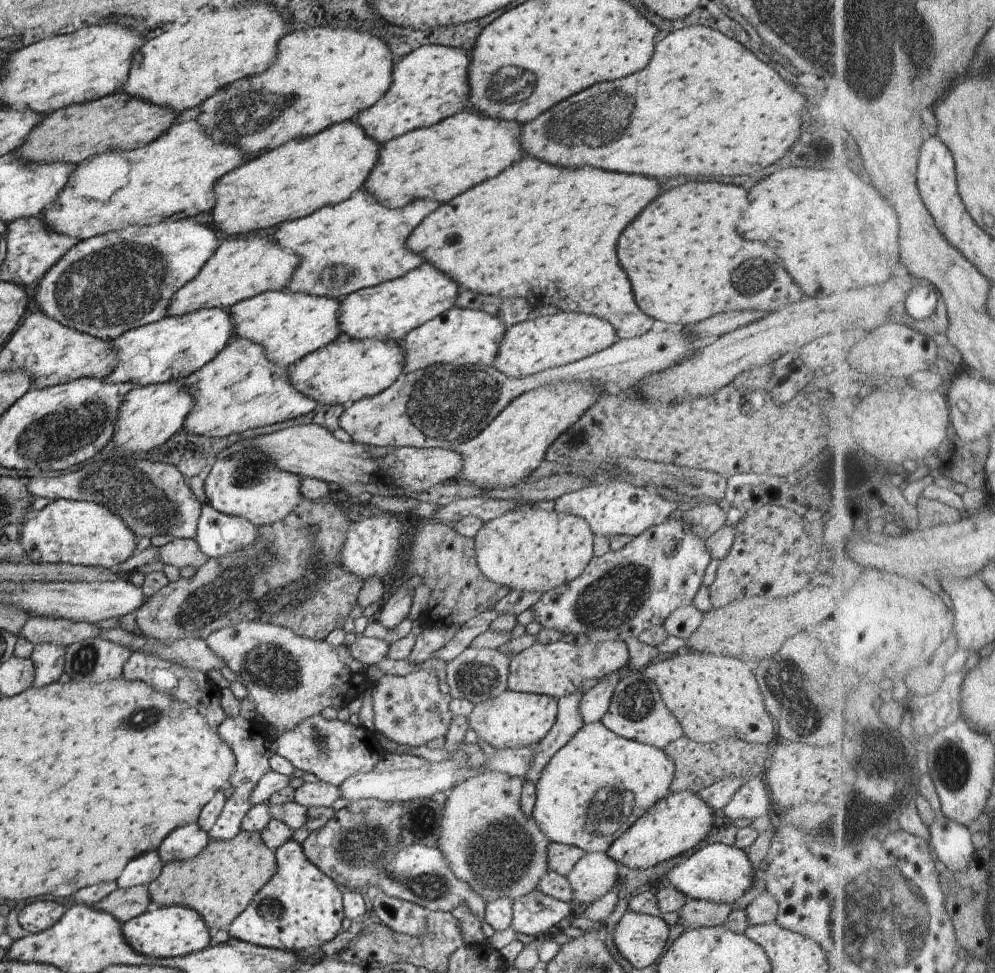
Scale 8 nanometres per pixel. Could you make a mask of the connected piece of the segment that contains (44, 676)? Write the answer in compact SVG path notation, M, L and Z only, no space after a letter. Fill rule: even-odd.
M49 642L33 646L33 652L29 656L34 668L32 685L40 688L48 683L58 682L64 672L65 650L65 646Z

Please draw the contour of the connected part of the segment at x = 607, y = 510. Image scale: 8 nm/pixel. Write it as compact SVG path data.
M607 478L603 484L586 486L577 491L567 493L555 501L554 511L580 517L587 522L593 535L609 537L610 535L626 535L635 537L647 528L663 522L673 512L673 504L663 500L653 491L643 487L635 487L624 479Z

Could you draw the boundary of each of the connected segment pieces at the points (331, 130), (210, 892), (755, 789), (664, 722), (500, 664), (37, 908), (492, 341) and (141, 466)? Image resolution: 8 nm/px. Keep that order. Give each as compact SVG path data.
M351 119L333 123L317 134L291 139L277 148L253 155L213 183L211 192L214 203L210 210L211 226L221 237L251 235L259 229L273 228L282 222L307 216L322 206L349 198L351 192L362 188L363 180L368 177L377 160L379 147L380 145L369 138Z
M240 831L229 840L209 839L199 854L187 861L167 862L153 882L146 885L151 902L157 907L180 905L192 909L201 916L207 929L225 930L228 925L251 903L253 896L261 890L277 870L275 854L262 842L259 833Z
M761 775L747 777L747 782L731 796L723 814L734 820L754 820L772 814L771 798Z
M636 637L624 639L623 642L628 653L627 667L631 672L616 683L608 708L599 722L605 729L621 738L663 749L669 742L682 736L682 729L661 701L655 684L644 678L642 668L656 660L659 652L655 647L639 642Z
M467 647L451 662L445 664L445 681L452 698L465 699L472 705L494 698L506 690L506 676L510 660L499 650Z
M35 900L17 912L17 922L23 930L39 933L53 926L66 910L66 906L59 906L49 900Z
M453 306L396 341L404 352L401 373L407 374L431 365L490 365L504 330L504 324L486 312Z
M122 454L87 462L81 468L57 477L49 478L43 474L42 477L29 478L25 488L34 499L46 498L49 502L71 499L101 504L111 514L119 516L137 538L168 534L173 538L195 539L202 506L175 466L148 459L135 460Z

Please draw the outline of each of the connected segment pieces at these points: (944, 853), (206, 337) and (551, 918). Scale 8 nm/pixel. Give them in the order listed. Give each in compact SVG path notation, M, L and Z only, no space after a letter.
M944 813L931 826L931 844L937 858L950 872L965 872L975 855L973 832Z
M199 309L184 315L163 317L158 321L126 330L112 341L108 348L116 355L116 363L102 380L106 383L129 383L147 386L184 379L207 364L232 339L231 321L226 309Z
M531 891L512 902L510 928L515 933L543 938L555 924L565 924L571 915L570 902Z

